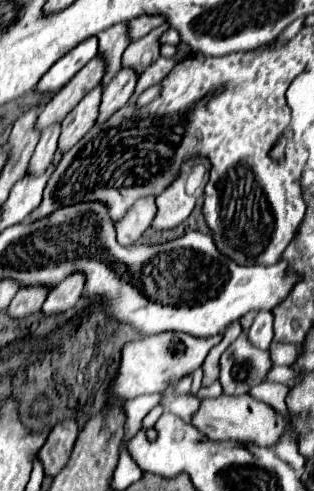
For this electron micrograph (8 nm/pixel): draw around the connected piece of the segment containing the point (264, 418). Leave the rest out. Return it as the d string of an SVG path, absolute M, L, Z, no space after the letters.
M221 394L217 398L203 398L199 410L193 414L191 424L201 430L209 440L233 440L233 442L253 442L259 446L275 444L287 424L287 418L275 412L269 404L251 398L249 394L243 396L227 396Z

